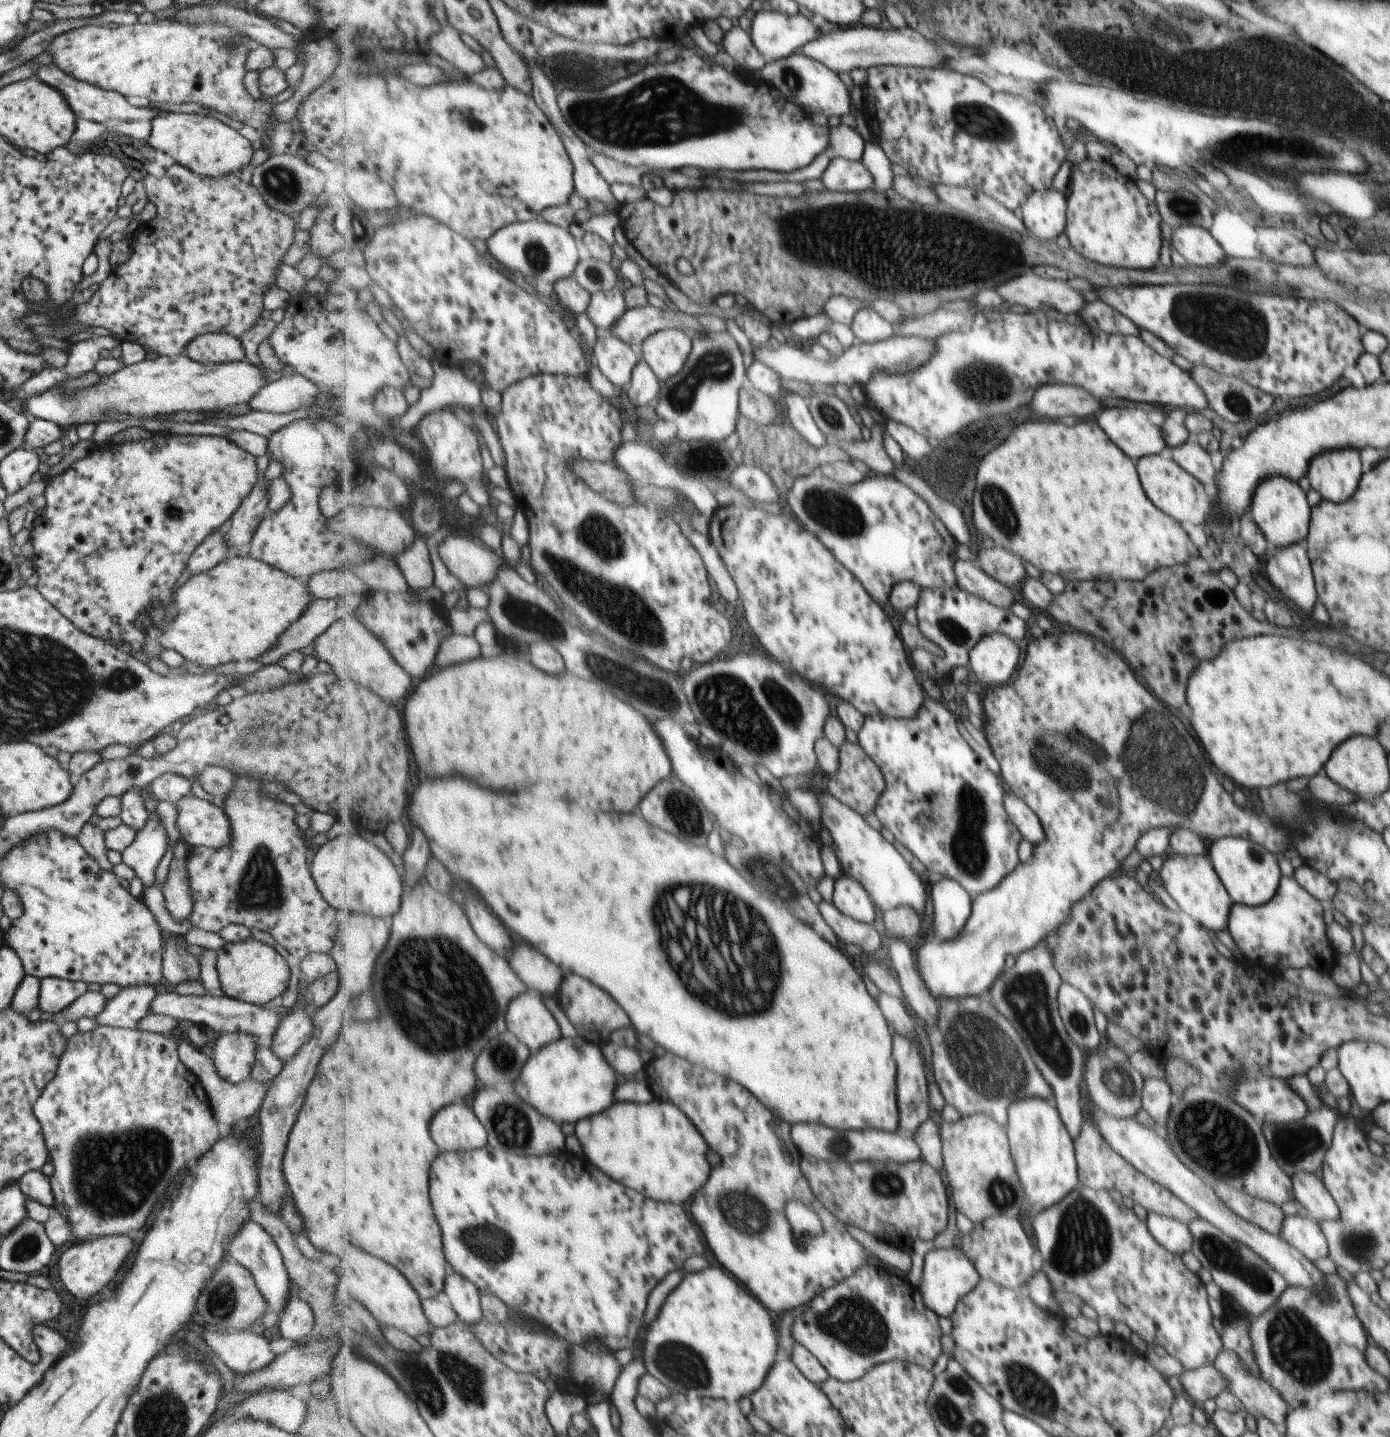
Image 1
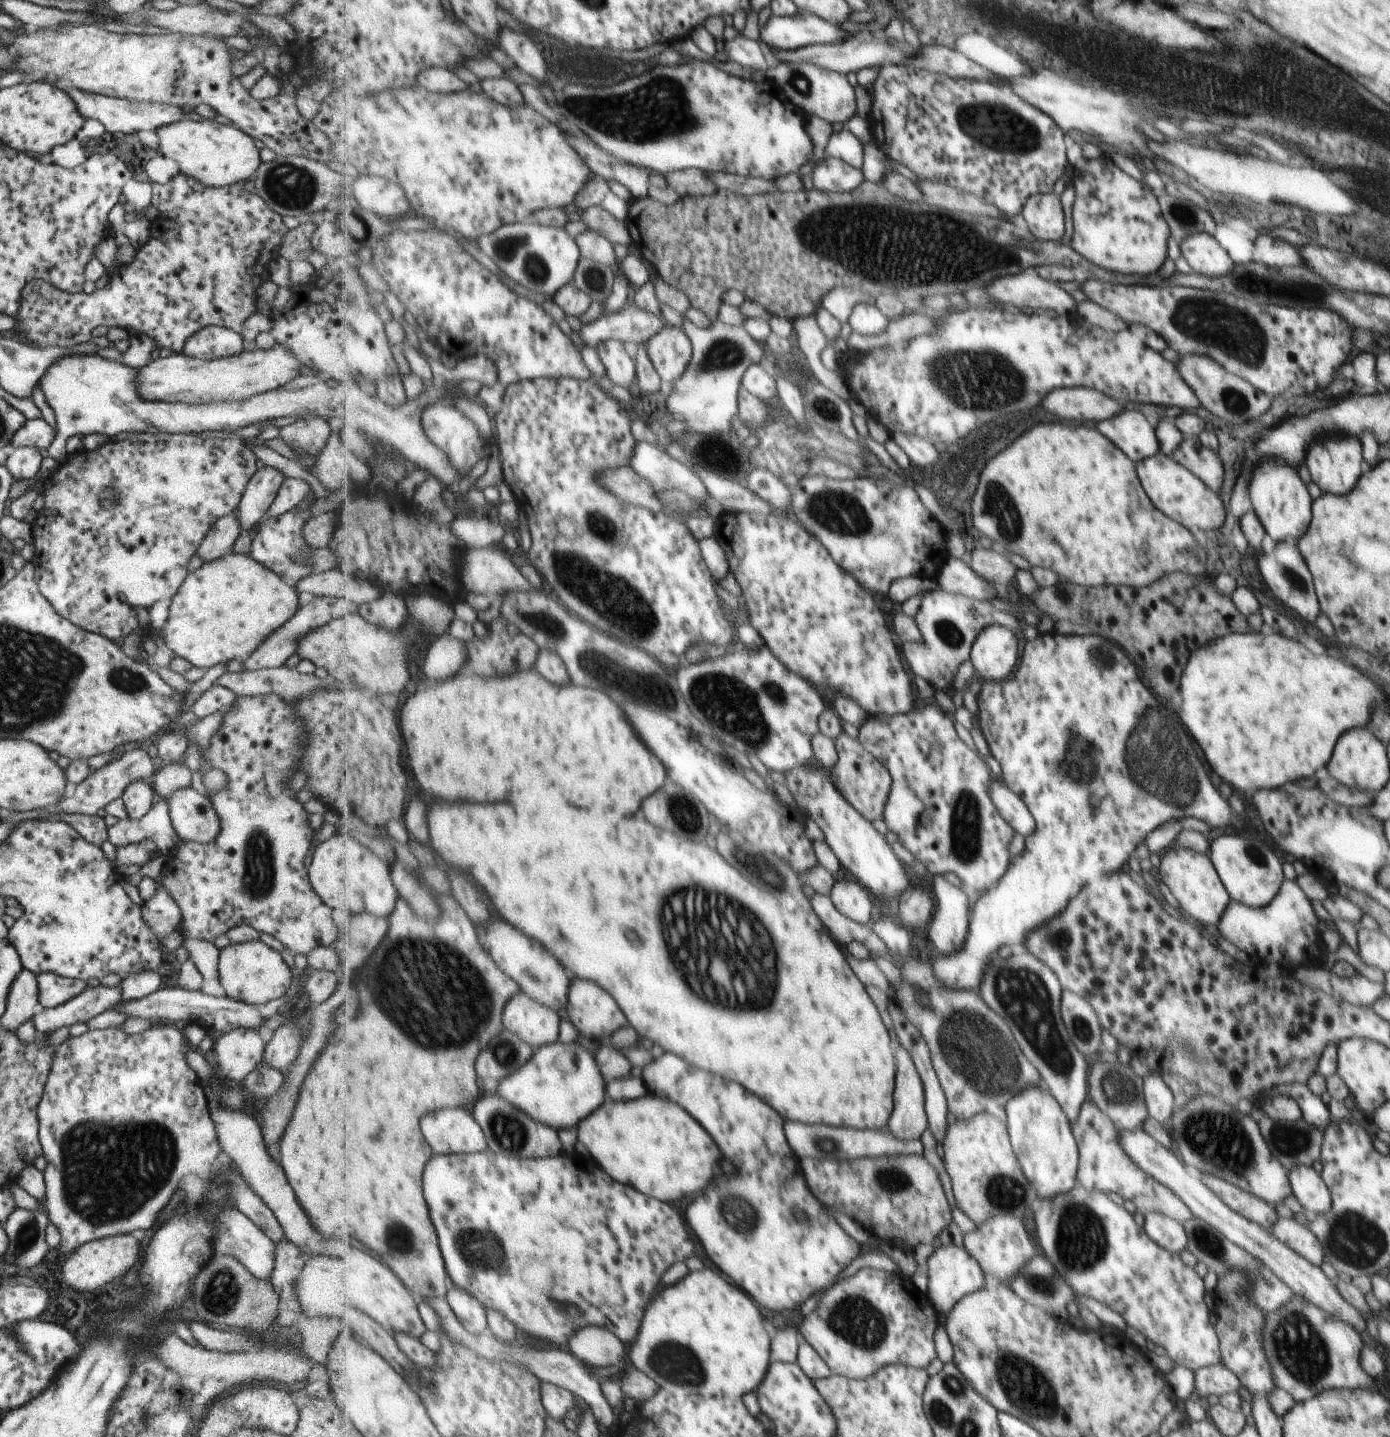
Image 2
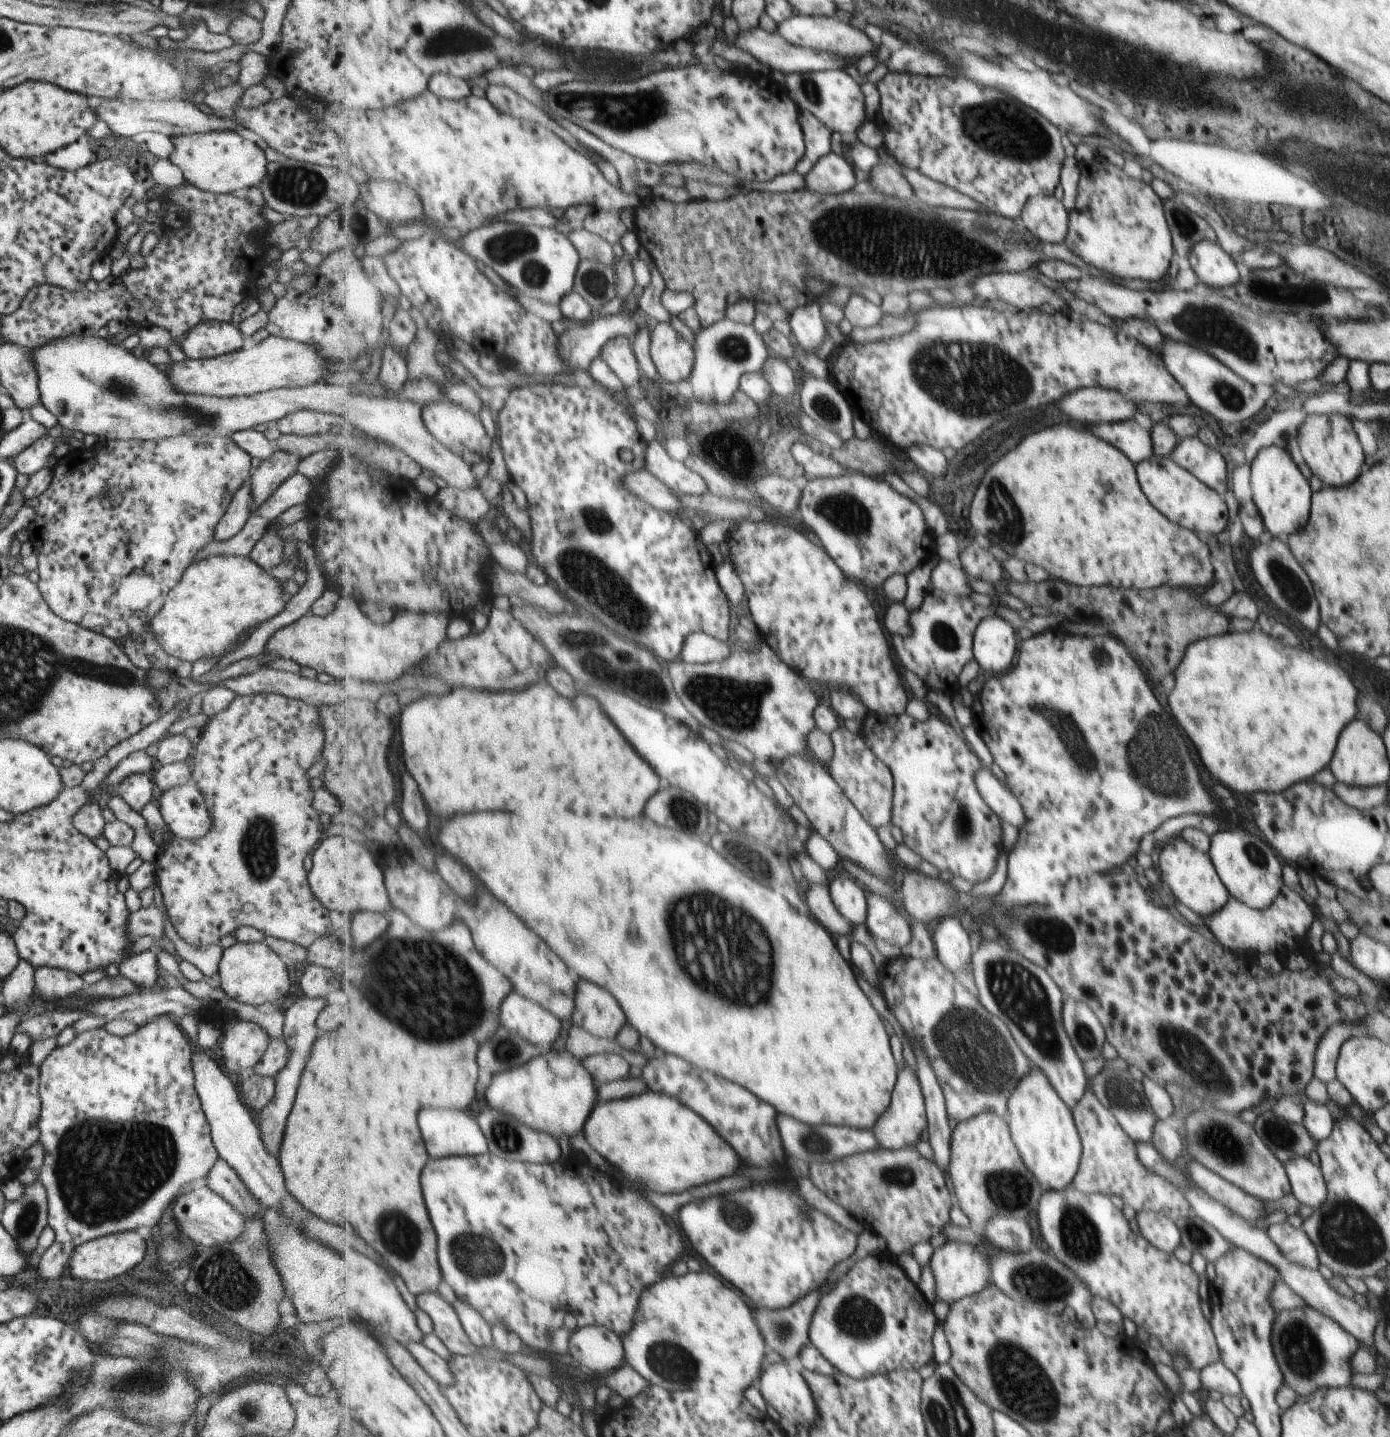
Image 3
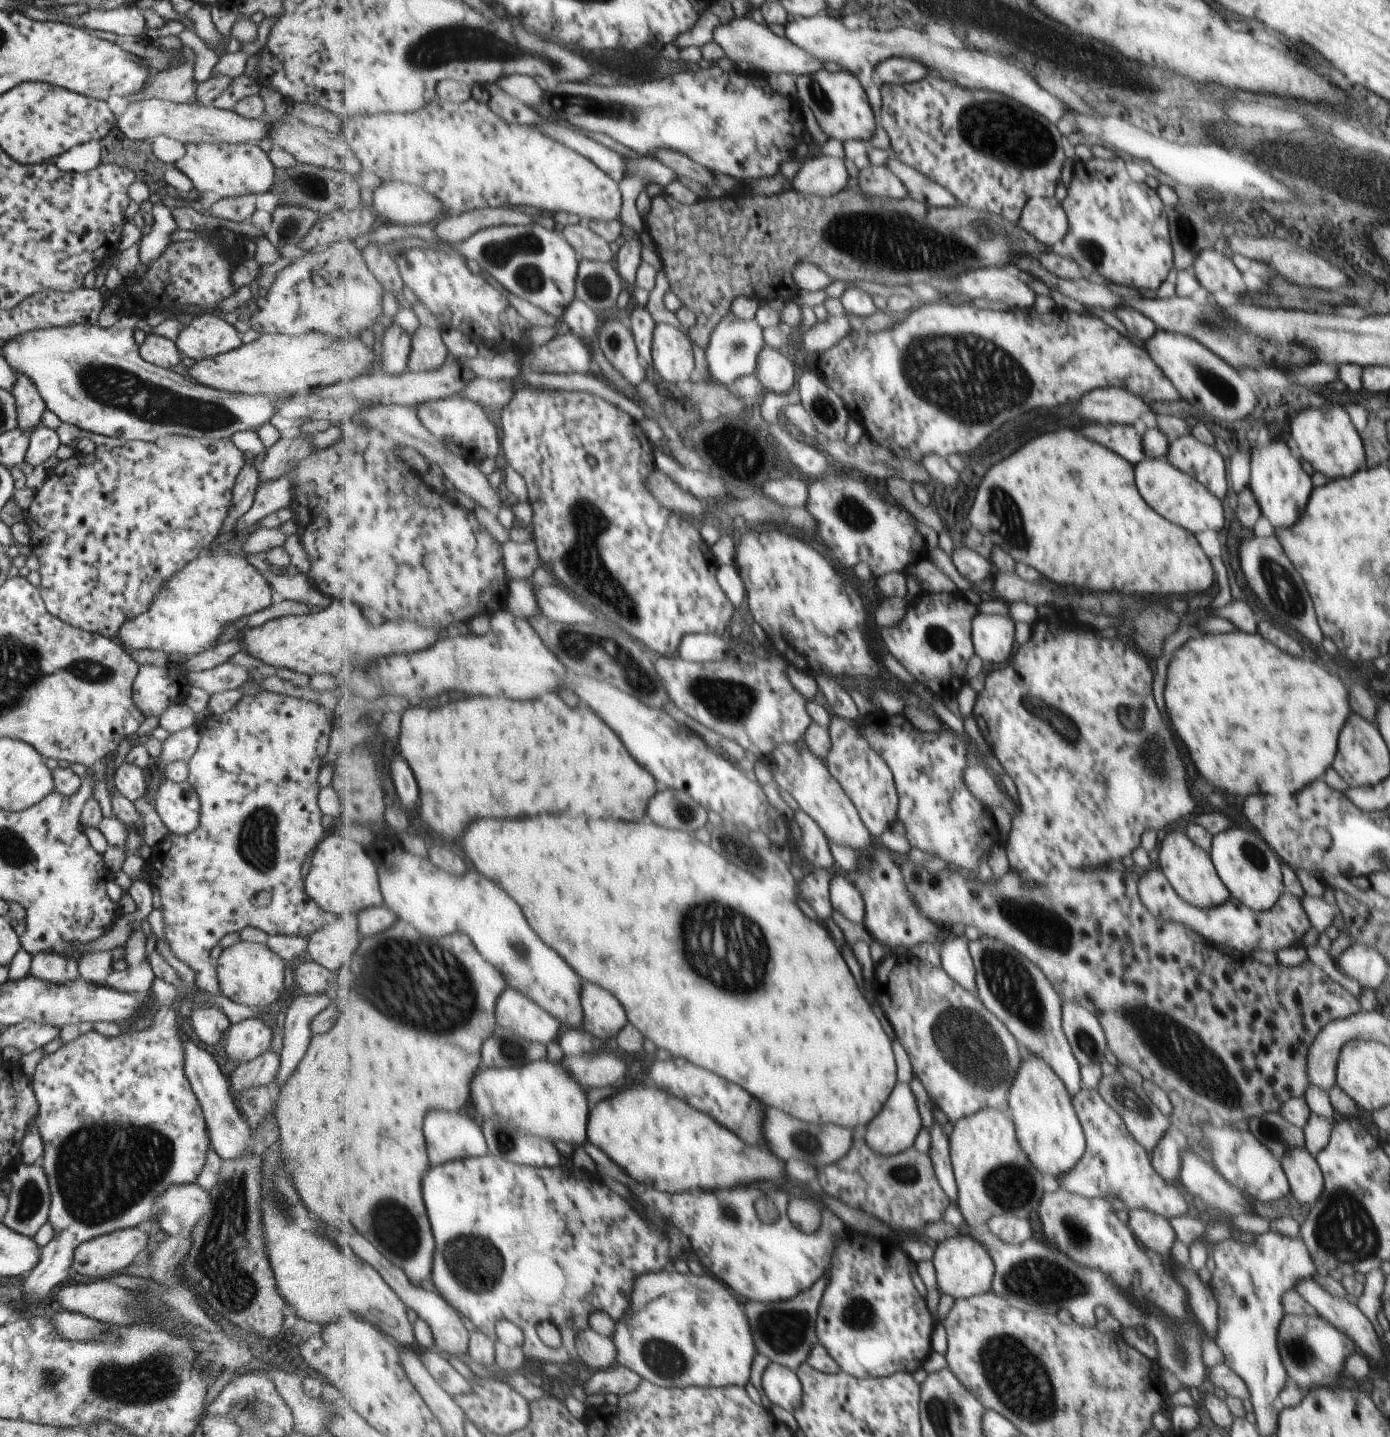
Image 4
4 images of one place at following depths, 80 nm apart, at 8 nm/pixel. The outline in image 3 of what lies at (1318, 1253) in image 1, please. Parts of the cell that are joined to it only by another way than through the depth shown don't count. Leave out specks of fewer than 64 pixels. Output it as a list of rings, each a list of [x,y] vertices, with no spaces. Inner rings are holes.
[[[1273,1223],[1265,1230],[1269,1240],[1276,1244],[1288,1263],[1293,1263],[1311,1270],[1317,1269],[1319,1261],[1314,1244],[1301,1228],[1293,1228],[1289,1223]]]

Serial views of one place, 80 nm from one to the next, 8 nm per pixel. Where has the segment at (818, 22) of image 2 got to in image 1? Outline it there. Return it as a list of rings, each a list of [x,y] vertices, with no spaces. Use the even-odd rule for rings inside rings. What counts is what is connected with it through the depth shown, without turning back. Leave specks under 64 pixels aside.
[[[775,10],[753,14],[750,35],[767,60],[782,59],[797,53],[808,42],[818,39],[821,19],[803,13],[788,15]]]

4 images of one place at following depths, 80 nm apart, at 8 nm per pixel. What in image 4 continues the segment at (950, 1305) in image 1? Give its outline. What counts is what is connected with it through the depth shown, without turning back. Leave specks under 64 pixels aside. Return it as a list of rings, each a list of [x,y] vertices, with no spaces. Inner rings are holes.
[[[957,1235],[938,1243],[933,1258],[937,1286],[943,1294],[957,1299],[968,1299],[983,1293],[991,1292],[996,1264],[988,1248],[971,1235]]]

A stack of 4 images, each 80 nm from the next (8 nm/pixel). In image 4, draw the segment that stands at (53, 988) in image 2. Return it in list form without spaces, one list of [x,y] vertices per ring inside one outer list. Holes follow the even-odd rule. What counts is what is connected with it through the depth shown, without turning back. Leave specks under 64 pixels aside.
[[[41,951],[31,955],[30,974],[52,983],[66,983],[78,978],[76,960],[53,951]]]

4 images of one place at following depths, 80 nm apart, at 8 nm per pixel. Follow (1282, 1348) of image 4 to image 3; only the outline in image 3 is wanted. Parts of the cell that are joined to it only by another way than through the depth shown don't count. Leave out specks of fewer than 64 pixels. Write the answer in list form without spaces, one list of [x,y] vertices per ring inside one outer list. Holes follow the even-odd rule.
[[[1305,1306],[1303,1309],[1281,1311],[1271,1328],[1271,1348],[1276,1356],[1284,1378],[1284,1384],[1293,1388],[1298,1398],[1309,1396],[1318,1388],[1341,1388],[1349,1385],[1352,1375],[1351,1358],[1357,1350],[1357,1340],[1352,1333],[1345,1332],[1336,1321],[1323,1317],[1316,1309]]]

